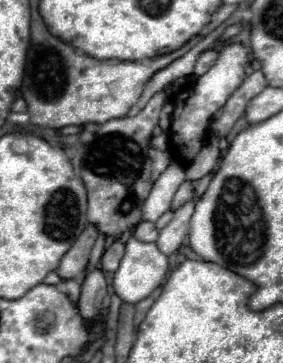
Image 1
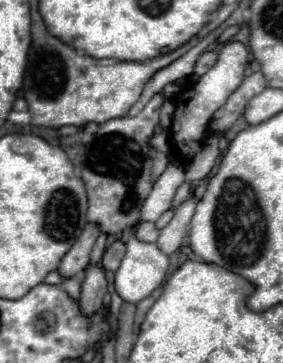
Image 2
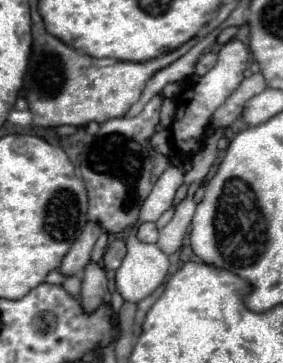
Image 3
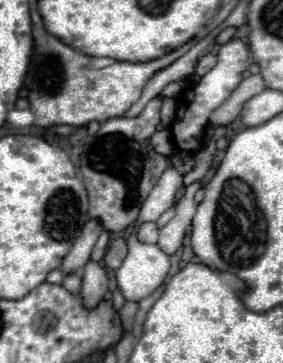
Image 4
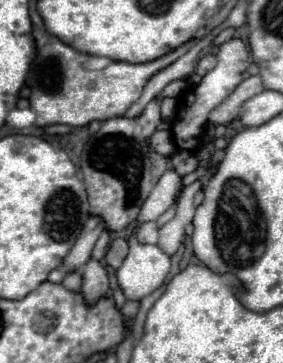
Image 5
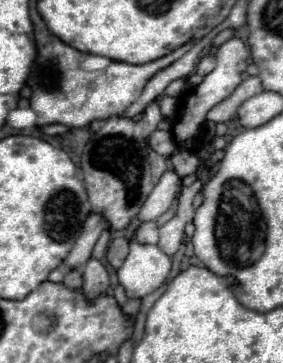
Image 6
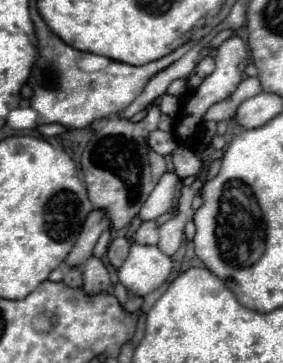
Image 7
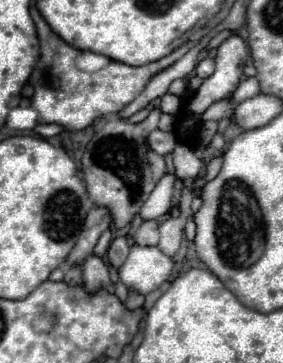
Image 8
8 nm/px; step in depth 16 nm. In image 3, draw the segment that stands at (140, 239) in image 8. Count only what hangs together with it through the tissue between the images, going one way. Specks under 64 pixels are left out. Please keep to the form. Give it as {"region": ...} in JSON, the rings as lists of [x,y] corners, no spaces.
{"region":[[[142,222],[136,230],[136,238],[140,242],[156,242],[158,240],[158,228],[154,222]]]}

